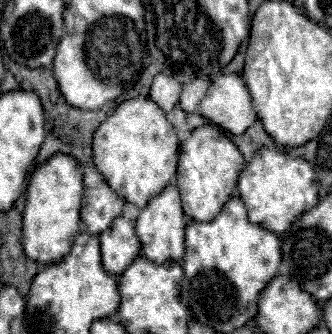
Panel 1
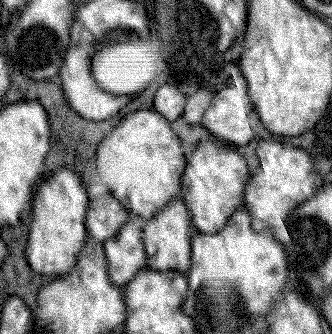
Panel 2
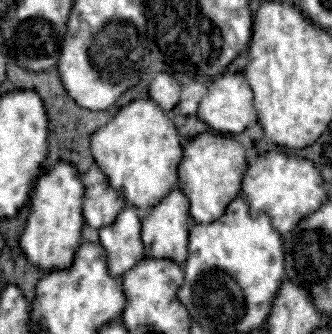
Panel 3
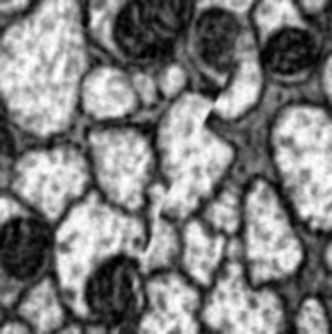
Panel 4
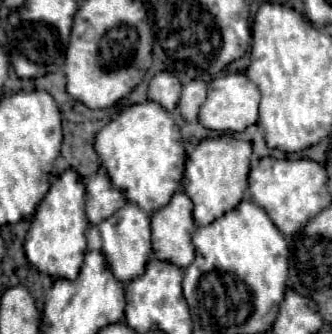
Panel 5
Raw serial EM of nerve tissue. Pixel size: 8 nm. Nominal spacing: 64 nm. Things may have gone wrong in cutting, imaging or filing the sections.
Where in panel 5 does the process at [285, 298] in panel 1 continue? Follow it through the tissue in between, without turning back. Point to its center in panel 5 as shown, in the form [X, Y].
[296, 323]

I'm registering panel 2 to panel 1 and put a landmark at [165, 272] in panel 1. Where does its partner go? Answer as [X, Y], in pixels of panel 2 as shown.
[169, 283]

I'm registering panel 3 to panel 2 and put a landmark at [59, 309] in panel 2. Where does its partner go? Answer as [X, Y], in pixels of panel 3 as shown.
[55, 298]

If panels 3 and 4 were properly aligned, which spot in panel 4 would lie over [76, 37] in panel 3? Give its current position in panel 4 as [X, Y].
[250, 48]

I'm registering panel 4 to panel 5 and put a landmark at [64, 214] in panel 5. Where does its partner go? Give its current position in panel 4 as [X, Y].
[262, 225]

